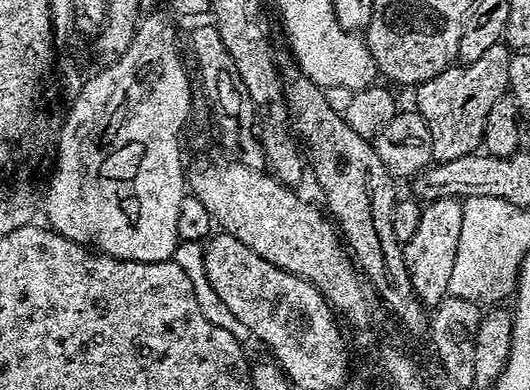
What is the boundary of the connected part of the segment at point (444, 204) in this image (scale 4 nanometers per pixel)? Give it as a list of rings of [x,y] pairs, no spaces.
[[[439,198],[427,203],[422,209],[418,232],[414,232],[414,237],[409,242],[403,243],[410,284],[414,284],[414,292],[429,308],[435,308],[449,295],[450,272],[454,272],[454,260],[458,256],[458,236],[462,236],[463,211],[459,198]]]

